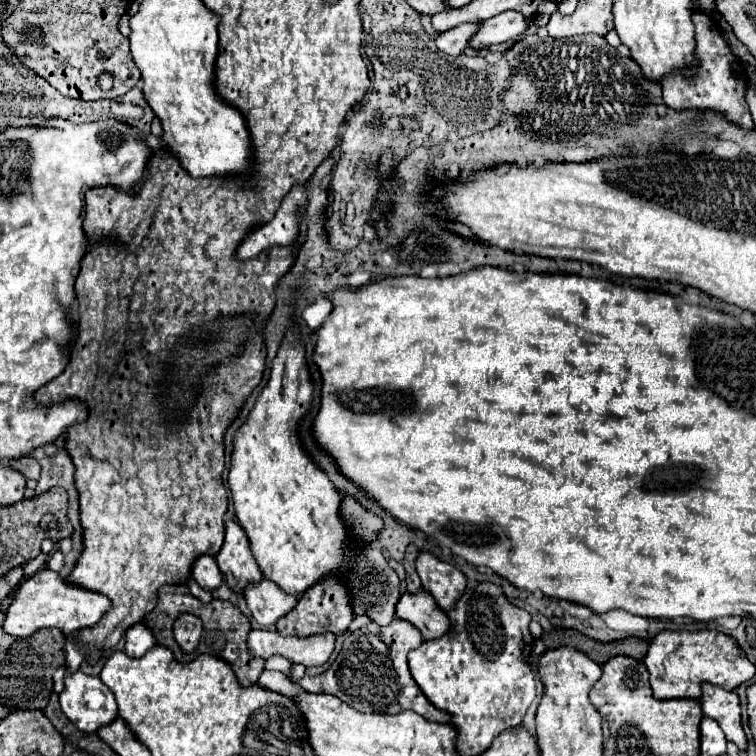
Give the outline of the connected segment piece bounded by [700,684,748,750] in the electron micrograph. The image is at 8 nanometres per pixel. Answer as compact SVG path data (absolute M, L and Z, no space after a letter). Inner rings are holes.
M704 684L702 686L702 712L706 718L712 718L720 724L720 728L724 730L726 738L730 742L734 742L740 750L746 750L746 734L742 730L742 722L740 722L740 700L736 692L728 692L722 690L718 686L710 686Z

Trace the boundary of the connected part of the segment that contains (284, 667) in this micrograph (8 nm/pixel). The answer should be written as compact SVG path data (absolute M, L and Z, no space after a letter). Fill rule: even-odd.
M272 656L270 660L266 660L266 668L270 670L278 670L286 676L290 676L290 670L292 670L292 662L286 660L286 658L280 658L280 656Z

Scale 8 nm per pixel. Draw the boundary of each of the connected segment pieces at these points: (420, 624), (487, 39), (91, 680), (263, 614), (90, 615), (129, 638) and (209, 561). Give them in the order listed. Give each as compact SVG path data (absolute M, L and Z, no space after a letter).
M404 592L398 606L396 616L414 624L424 640L436 640L450 630L450 620L444 610L434 604L434 598L428 592L408 594Z
M506 10L498 16L482 20L478 32L470 38L468 48L488 50L490 46L496 46L496 44L502 44L508 40L518 40L526 28L528 28L528 24L520 12Z
M82 672L66 674L60 706L66 718L82 732L96 734L118 716L114 694L100 678Z
M266 578L260 584L248 586L244 592L244 598L252 612L252 618L262 626L274 626L298 602L296 596L286 594Z
M40 570L30 578L24 578L18 588L14 590L14 598L6 610L4 628L6 634L16 638L26 638L38 632L40 628L58 628L64 634L94 626L110 608L110 600L98 592L90 592L72 584L66 584L64 578L60 578L52 570Z
M134 624L134 628L130 628L126 632L126 648L124 652L130 658L140 658L144 656L152 646L154 646L154 636L152 632L144 626L144 624Z
M200 556L196 562L194 562L194 568L192 568L192 578L200 584L200 588L204 590L216 590L224 576L216 564L216 560L212 556Z

